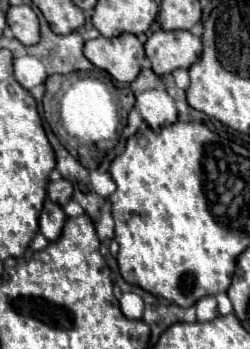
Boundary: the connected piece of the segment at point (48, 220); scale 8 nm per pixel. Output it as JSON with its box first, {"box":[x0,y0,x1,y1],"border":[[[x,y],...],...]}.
{"box":[40,201,66,243],"border":[[[52,201],[44,203],[44,209],[40,213],[40,233],[52,243],[62,235],[62,225],[66,221],[66,213],[60,205],[54,205]]]}

